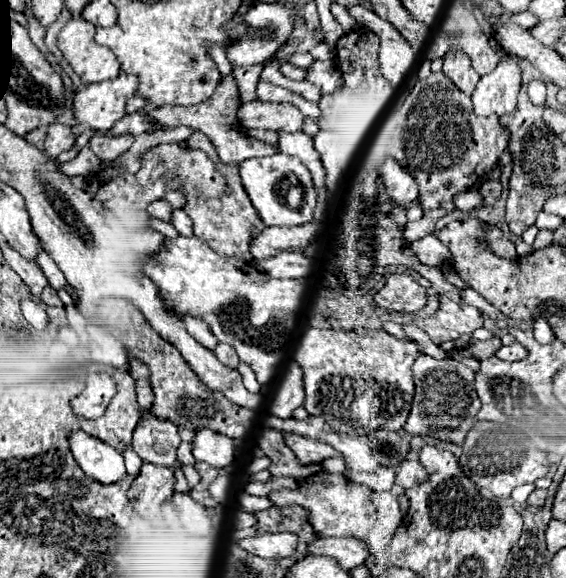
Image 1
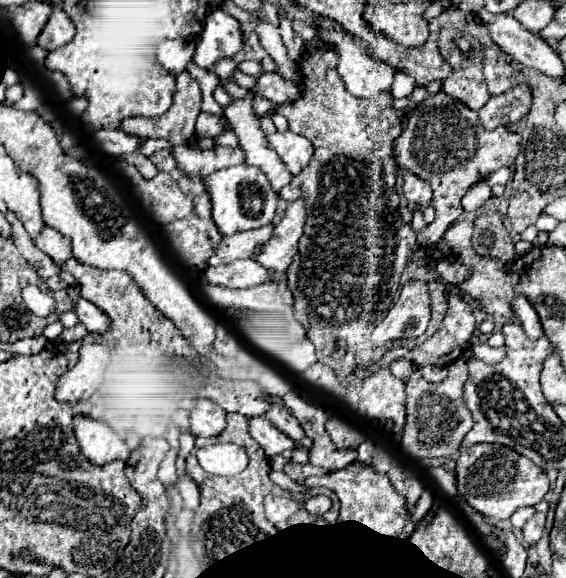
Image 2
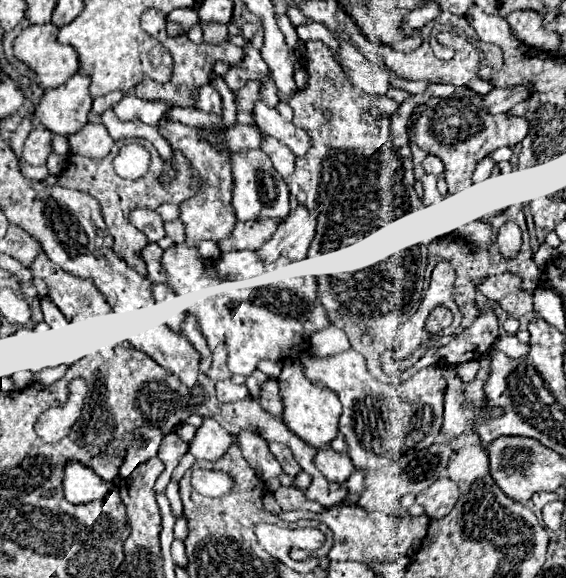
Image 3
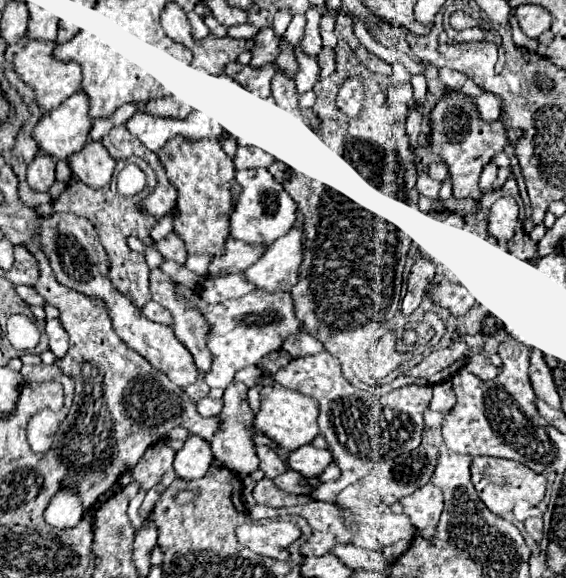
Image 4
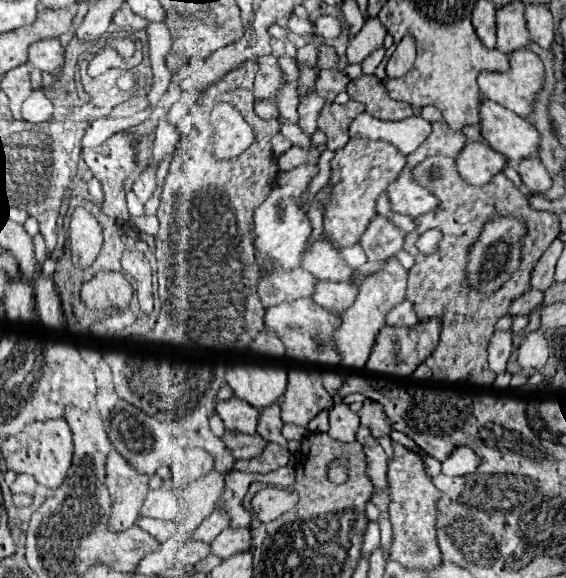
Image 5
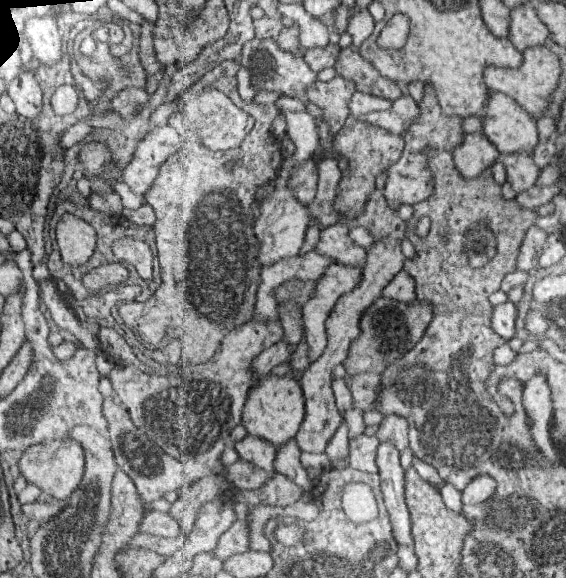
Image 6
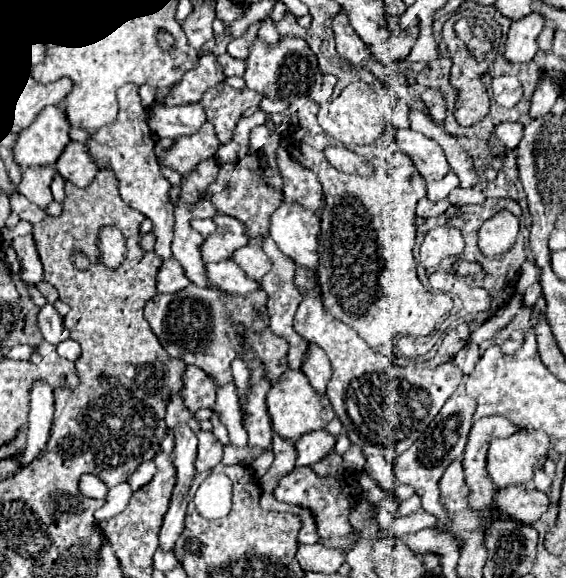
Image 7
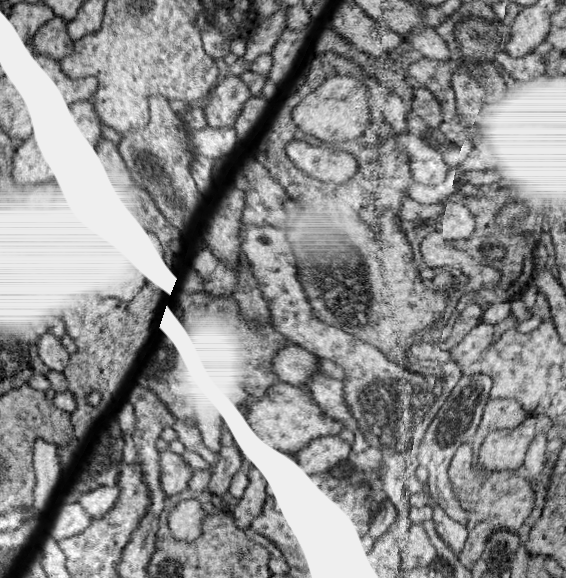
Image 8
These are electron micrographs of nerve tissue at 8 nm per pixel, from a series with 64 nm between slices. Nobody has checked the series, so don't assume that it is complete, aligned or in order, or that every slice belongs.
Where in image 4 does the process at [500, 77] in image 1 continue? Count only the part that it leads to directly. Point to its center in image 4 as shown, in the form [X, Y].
[489, 106]

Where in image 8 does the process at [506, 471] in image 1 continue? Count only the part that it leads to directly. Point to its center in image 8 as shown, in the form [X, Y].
[499, 450]

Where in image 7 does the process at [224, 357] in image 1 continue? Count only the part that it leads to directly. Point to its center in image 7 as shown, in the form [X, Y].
[199, 392]

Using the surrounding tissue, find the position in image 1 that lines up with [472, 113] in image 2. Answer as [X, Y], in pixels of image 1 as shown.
[463, 100]

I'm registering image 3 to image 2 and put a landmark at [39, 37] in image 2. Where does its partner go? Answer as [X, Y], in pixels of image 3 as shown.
[55, 9]

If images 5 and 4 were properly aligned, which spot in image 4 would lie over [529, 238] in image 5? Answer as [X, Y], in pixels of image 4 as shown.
[47, 241]

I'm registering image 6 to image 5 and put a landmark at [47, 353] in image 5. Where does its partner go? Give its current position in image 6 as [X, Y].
[66, 387]

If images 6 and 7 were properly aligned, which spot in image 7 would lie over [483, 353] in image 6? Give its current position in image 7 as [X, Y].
[89, 345]

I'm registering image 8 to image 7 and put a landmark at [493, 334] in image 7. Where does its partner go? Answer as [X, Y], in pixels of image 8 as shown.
[511, 311]

